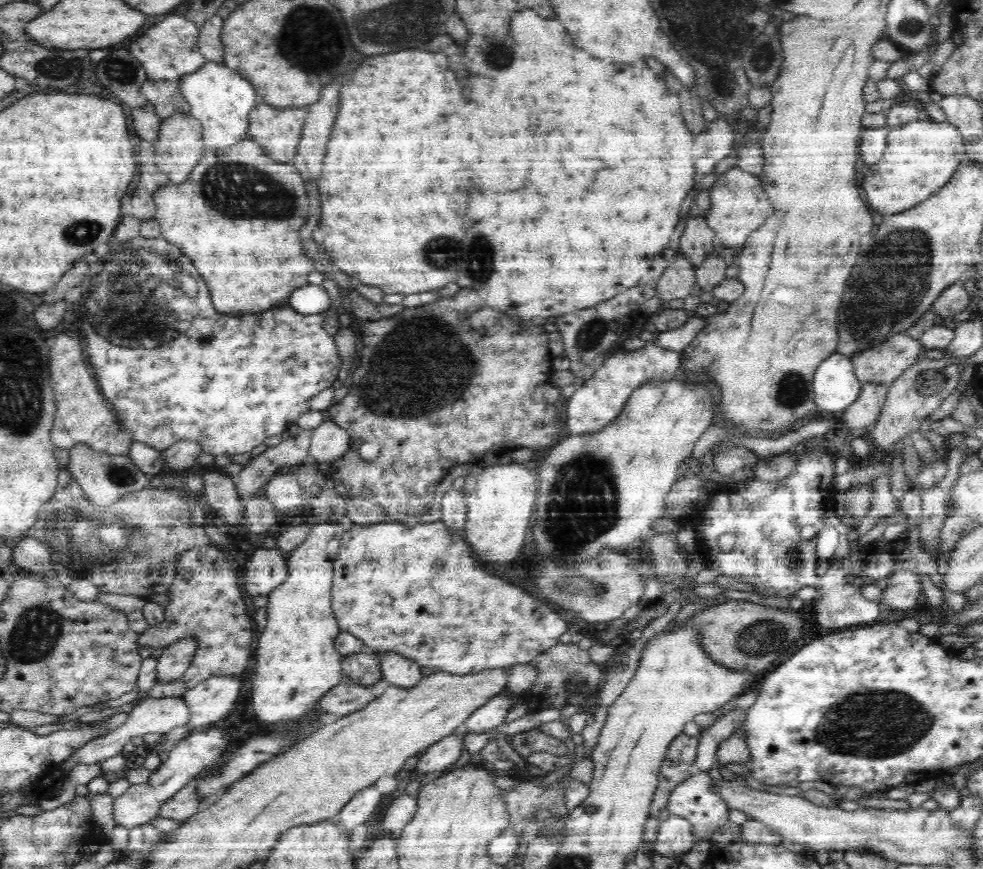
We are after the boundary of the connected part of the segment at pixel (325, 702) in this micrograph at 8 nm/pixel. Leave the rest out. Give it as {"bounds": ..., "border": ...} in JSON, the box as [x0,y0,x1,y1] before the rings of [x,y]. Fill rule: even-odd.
{"bounds":[318,677,386,719],"border":[[[381,677],[378,682],[367,686],[354,682],[336,684],[320,698],[318,706],[336,713],[333,719],[339,719],[364,708],[372,700],[376,700],[384,692],[385,686],[386,682]]]}

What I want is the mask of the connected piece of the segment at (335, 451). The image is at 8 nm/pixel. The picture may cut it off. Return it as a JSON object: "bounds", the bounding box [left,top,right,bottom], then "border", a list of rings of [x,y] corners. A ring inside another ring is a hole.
{"bounds":[310,421,349,465],"border":[[[322,421],[311,432],[310,459],[317,465],[332,463],[349,450],[349,436],[334,421]]]}

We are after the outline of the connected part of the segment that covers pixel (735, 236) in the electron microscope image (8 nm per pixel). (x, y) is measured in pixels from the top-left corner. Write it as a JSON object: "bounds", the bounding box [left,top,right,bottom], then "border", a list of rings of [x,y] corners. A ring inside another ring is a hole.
{"bounds":[706,167,773,250],"border":[[[732,167],[724,172],[709,190],[711,208],[706,214],[707,225],[715,232],[717,246],[740,250],[747,238],[773,213],[772,203],[762,188],[760,177]]]}

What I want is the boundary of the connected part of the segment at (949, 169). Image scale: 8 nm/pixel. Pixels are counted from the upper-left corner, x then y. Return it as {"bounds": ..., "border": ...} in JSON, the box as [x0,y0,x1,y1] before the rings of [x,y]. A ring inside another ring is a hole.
{"bounds":[862,119,966,214],"border":[[[918,119],[892,128],[882,160],[868,170],[862,182],[870,206],[878,212],[898,214],[920,204],[920,200],[926,200],[932,192],[938,192],[948,184],[952,172],[956,172],[956,164],[966,160],[961,136],[959,128],[950,121],[938,123]]]}

